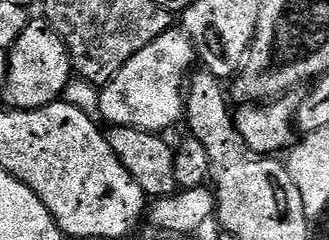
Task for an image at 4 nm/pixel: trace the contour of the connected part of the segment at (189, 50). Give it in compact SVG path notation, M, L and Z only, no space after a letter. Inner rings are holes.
M180 28L166 30L151 40L143 52L135 52L135 56L123 64L121 71L107 85L100 87L100 117L105 117L110 127L130 126L140 130L166 132L185 117L187 79L197 61L197 47L188 34Z

